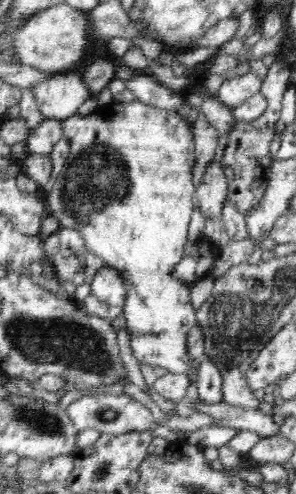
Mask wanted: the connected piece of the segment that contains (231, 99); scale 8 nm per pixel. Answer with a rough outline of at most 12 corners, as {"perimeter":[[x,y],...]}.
{"perimeter":[[249,72],[224,80],[215,96],[232,109],[259,93]]}

